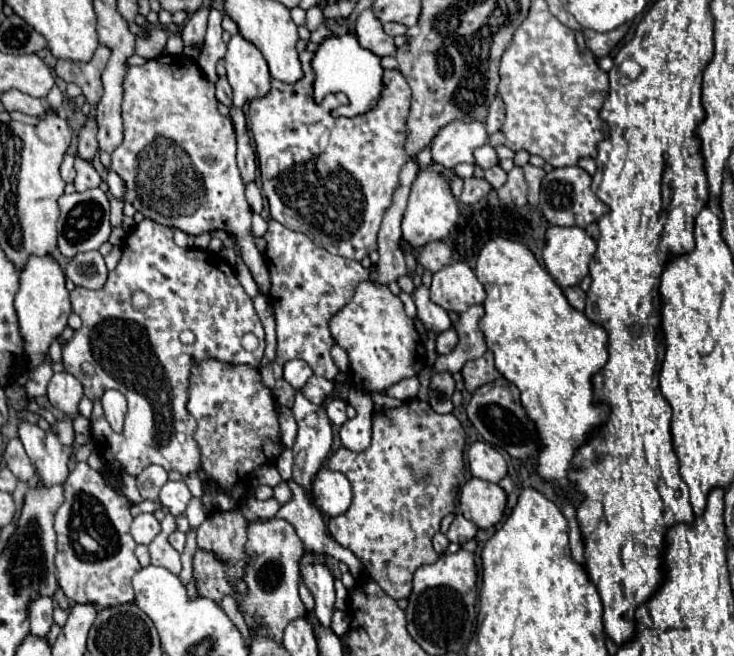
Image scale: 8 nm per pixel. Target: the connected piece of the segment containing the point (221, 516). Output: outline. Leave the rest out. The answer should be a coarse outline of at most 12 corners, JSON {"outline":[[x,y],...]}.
{"outline":[[215,511],[197,529],[199,549],[243,577],[247,519]]}

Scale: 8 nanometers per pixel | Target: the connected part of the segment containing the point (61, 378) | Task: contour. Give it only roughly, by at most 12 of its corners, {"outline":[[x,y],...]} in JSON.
{"outline":[[67,371],[55,373],[47,387],[49,403],[77,415],[83,385]]}

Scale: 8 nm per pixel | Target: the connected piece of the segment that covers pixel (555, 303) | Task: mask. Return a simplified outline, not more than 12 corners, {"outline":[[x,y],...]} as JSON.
{"outline":[[485,241],[479,327],[541,435],[567,471],[605,421],[591,377],[607,335],[523,243]]}

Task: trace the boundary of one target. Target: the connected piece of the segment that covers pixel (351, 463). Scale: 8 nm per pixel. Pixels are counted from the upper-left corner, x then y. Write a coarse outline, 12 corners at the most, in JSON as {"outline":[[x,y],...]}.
{"outline":[[411,399],[369,449],[325,463],[353,487],[329,521],[393,599],[455,507],[465,431]]}

